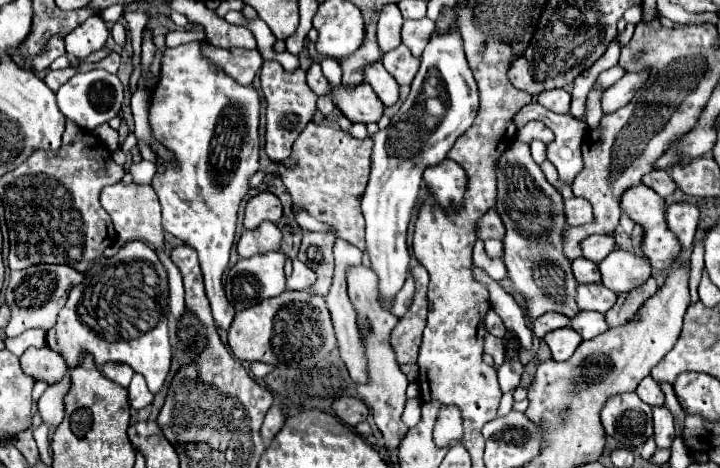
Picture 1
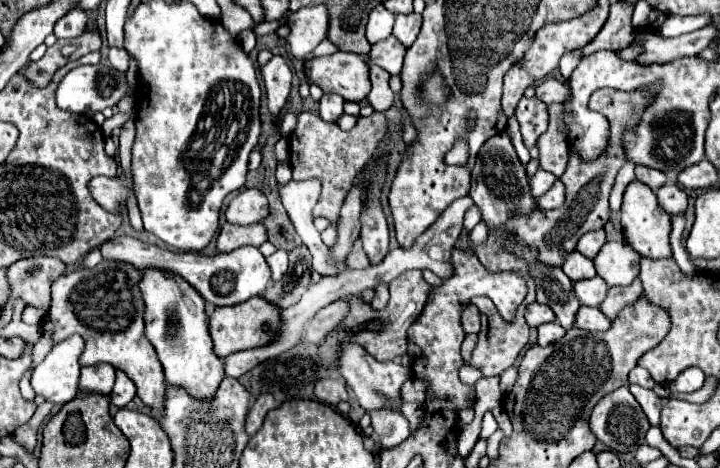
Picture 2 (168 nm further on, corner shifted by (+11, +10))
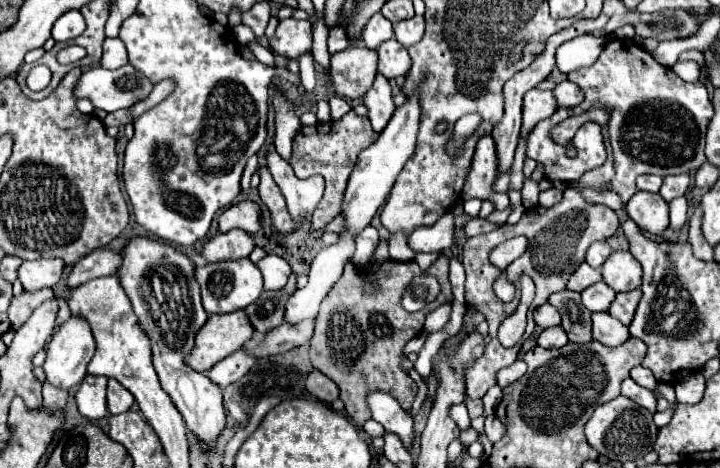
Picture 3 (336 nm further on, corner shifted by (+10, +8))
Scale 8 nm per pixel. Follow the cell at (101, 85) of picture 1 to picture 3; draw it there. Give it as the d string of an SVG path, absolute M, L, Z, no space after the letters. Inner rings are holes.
M123 65L115 71L91 67L81 75L81 81L75 89L75 97L87 97L97 109L109 113L133 107L135 103L147 99L151 91L153 83L131 65Z

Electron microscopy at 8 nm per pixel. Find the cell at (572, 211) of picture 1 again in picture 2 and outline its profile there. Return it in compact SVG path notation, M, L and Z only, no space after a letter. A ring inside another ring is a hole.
M556 181L548 193L538 197L538 207L540 209L558 209L564 205L564 185L562 181Z

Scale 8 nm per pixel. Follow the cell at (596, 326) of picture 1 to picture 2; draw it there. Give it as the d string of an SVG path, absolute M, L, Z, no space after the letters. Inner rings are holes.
M580 307L574 327L584 331L606 331L610 327L610 319L598 307Z

